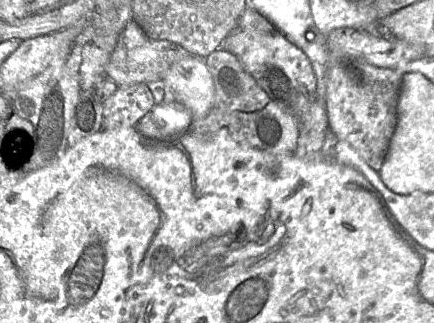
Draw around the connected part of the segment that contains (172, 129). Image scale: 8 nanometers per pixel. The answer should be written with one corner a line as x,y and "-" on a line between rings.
178,103
156,104
136,124
136,129
145,137
168,139
189,130
192,118

